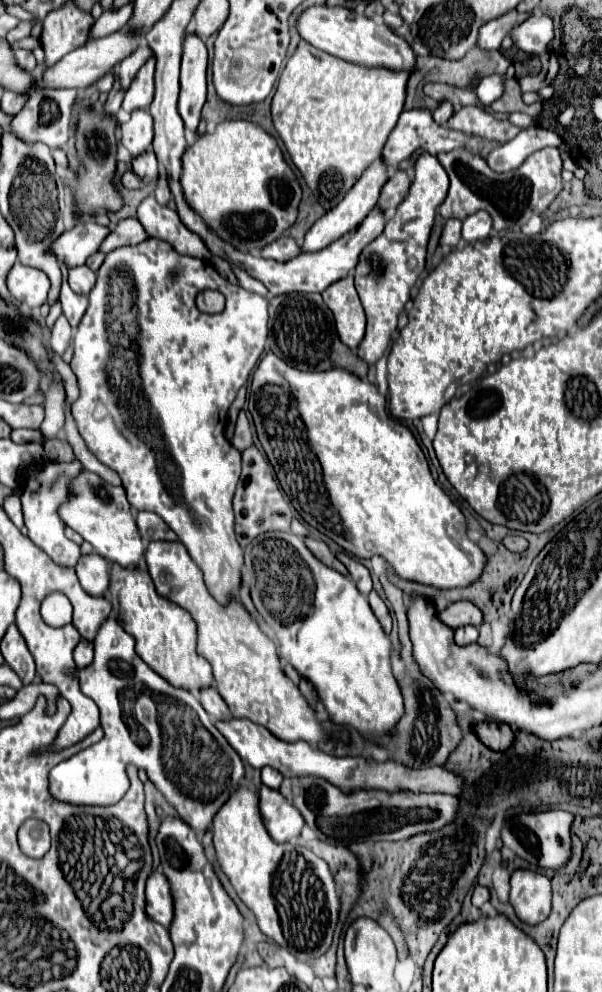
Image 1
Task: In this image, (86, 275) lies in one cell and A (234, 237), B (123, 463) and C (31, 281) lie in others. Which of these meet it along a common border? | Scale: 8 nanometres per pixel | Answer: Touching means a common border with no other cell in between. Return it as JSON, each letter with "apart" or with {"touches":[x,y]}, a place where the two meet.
{"A":"apart","B":{"touches":[94,284]},"C":"apart"}

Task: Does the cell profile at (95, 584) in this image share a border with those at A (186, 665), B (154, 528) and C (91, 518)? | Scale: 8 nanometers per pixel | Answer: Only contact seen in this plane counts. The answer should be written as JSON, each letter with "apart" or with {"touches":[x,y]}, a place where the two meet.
{"A":{"touches":[109,579]},"B":"apart","C":{"touches":[103,557]}}

